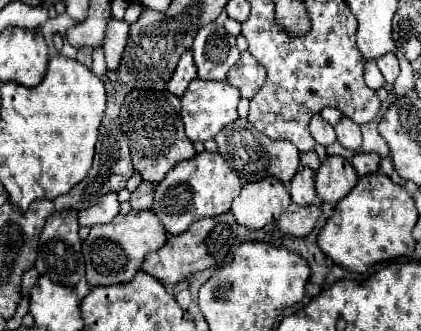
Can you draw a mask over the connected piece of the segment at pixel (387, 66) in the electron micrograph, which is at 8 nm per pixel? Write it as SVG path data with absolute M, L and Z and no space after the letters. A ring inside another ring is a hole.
M388 53L388 55L384 55L384 57L380 57L378 59L378 67L380 67L380 71L382 71L382 75L384 75L384 79L386 79L386 83L394 83L396 81L396 77L398 77L398 73L400 73L400 69L398 69L398 61L396 61L396 57L392 55L392 53Z

